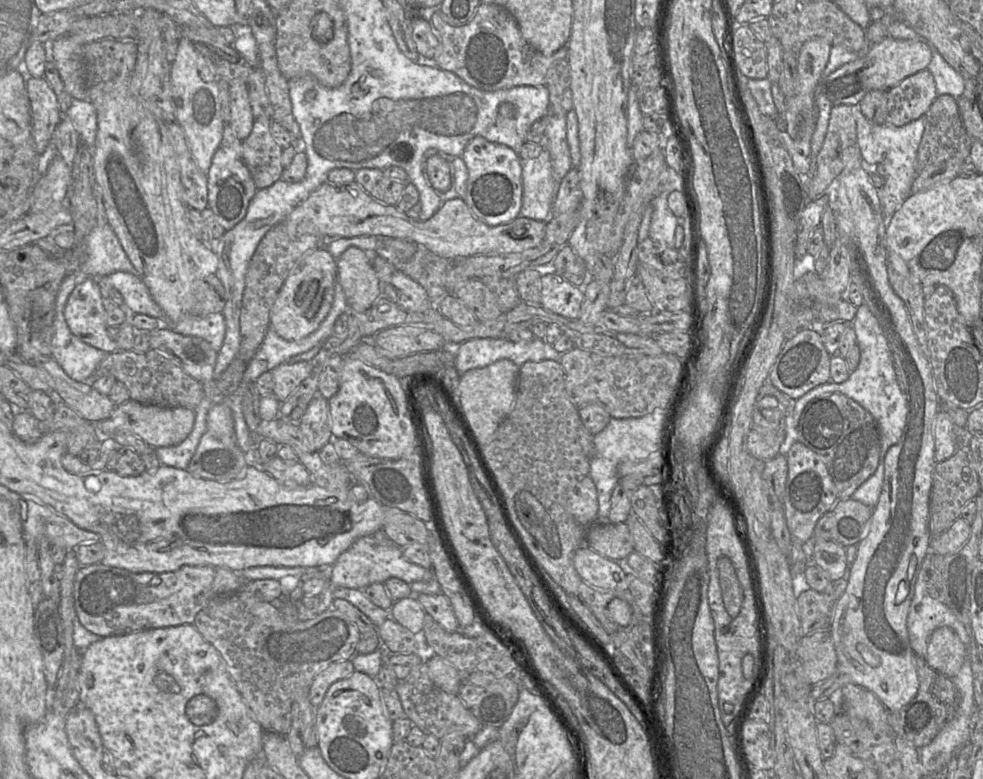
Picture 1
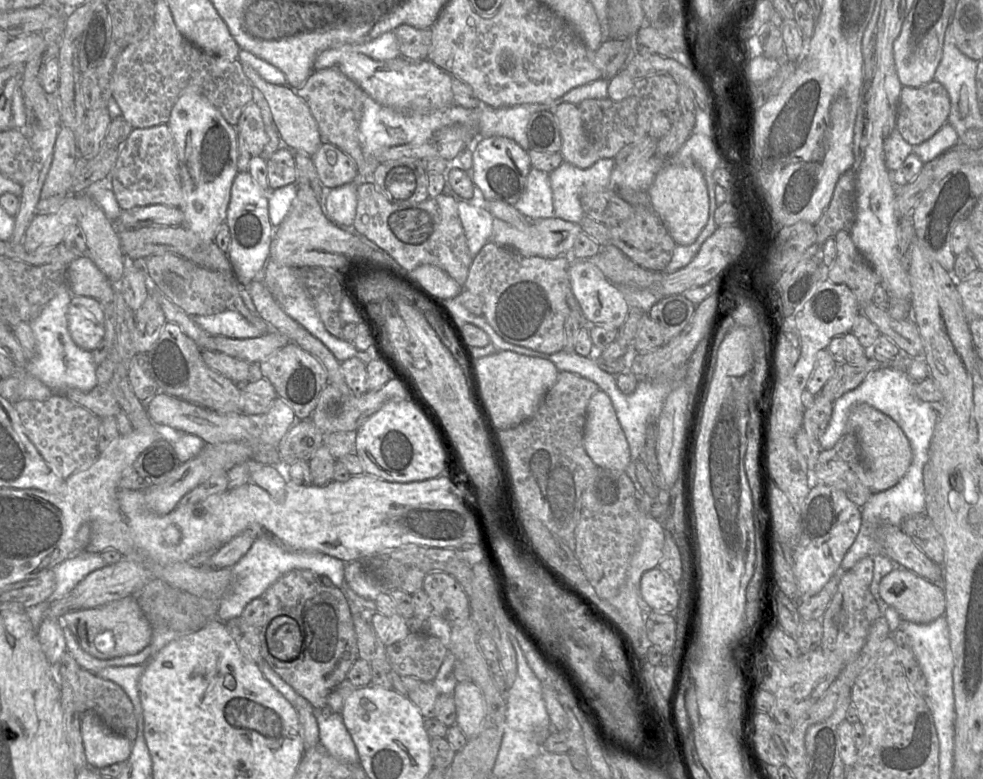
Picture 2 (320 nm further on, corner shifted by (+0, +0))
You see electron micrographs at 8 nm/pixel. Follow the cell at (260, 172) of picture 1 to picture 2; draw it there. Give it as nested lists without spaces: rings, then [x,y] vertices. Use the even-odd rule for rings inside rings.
[[[281,146],[266,163],[270,190],[297,182],[294,153],[287,146]]]

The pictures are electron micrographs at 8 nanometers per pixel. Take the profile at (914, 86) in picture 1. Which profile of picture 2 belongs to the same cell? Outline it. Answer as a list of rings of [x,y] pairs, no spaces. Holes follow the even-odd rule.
[[[932,80],[919,87],[903,86],[901,89],[896,117],[896,129],[912,146],[931,138],[944,124],[950,113],[950,98],[942,84]]]

